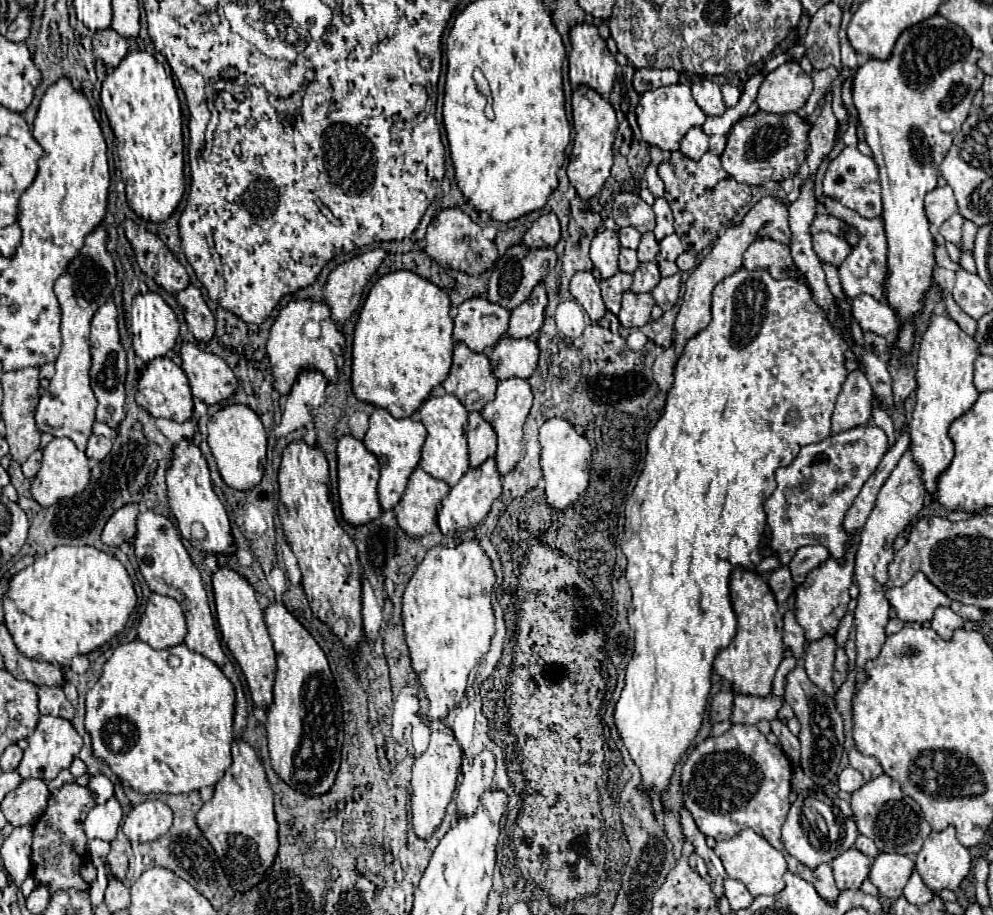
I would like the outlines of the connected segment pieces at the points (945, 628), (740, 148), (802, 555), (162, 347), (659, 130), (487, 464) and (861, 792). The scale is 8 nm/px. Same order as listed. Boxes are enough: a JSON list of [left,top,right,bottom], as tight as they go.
[[931,606,963,640],[721,112,809,186],[789,546,829,586],[131,292,179,362],[637,84,705,152],[439,458,501,536],[851,774,931,854]]

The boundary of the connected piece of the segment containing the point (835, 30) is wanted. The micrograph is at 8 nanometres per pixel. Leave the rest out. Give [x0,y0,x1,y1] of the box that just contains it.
[805,2,841,74]

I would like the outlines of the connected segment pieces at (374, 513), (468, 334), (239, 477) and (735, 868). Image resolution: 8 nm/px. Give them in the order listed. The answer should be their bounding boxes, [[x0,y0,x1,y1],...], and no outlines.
[[337,434,381,524],[453,296,511,352],[207,404,267,490],[715,828,787,896]]

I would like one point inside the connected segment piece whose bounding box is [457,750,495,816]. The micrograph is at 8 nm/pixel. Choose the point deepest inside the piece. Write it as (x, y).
(480, 777)

